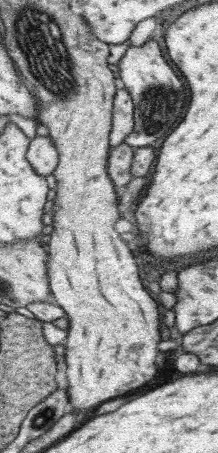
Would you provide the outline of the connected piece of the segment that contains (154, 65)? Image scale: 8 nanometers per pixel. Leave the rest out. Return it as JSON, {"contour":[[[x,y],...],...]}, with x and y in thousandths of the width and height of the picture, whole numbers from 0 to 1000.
{"contour":[[[688,86],[647,102],[592,102],[537,141],[541,166],[615,227],[615,283],[569,316],[601,325],[656,325],[775,298],[830,263],[867,210],[830,170],[757,135],[720,91]]]}

